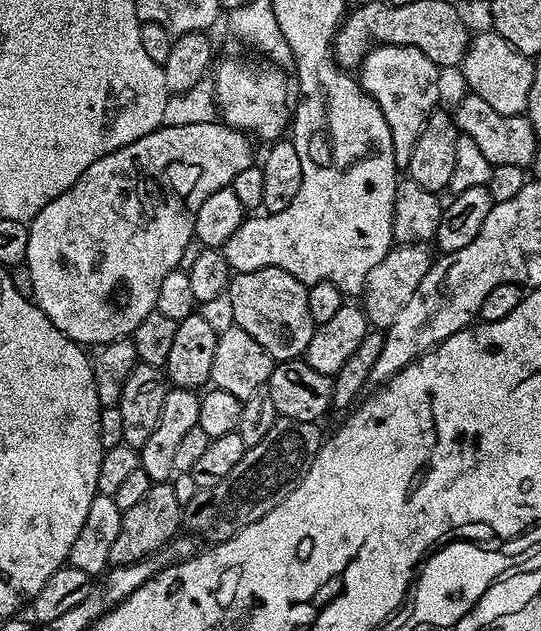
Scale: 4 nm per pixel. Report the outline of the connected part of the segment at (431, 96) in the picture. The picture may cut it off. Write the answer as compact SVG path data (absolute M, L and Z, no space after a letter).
M374 45L361 60L360 85L379 105L383 117L387 117L398 168L408 168L411 153L419 142L419 133L423 133L423 125L427 125L431 113L438 110L442 102L440 71L441 68L427 57L427 53L419 53L419 49L407 45Z

